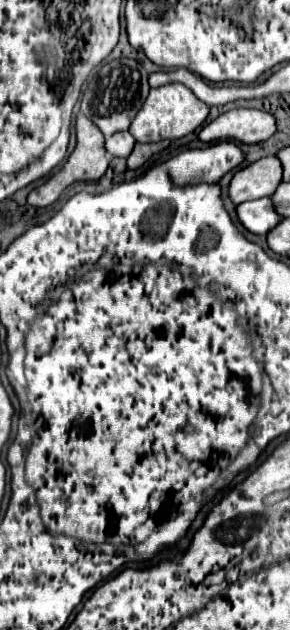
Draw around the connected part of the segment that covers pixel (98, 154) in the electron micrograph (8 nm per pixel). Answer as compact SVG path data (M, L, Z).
M78 115L76 117L76 137L78 137L78 143L76 143L76 149L72 151L72 155L66 159L66 163L60 167L60 171L56 171L44 185L40 185L36 191L32 191L28 195L28 203L34 205L34 207L48 207L52 205L60 195L62 191L76 183L76 181L96 181L100 179L106 169L108 169L108 157L106 157L106 149L104 149L104 135L100 133L100 129L84 115Z

